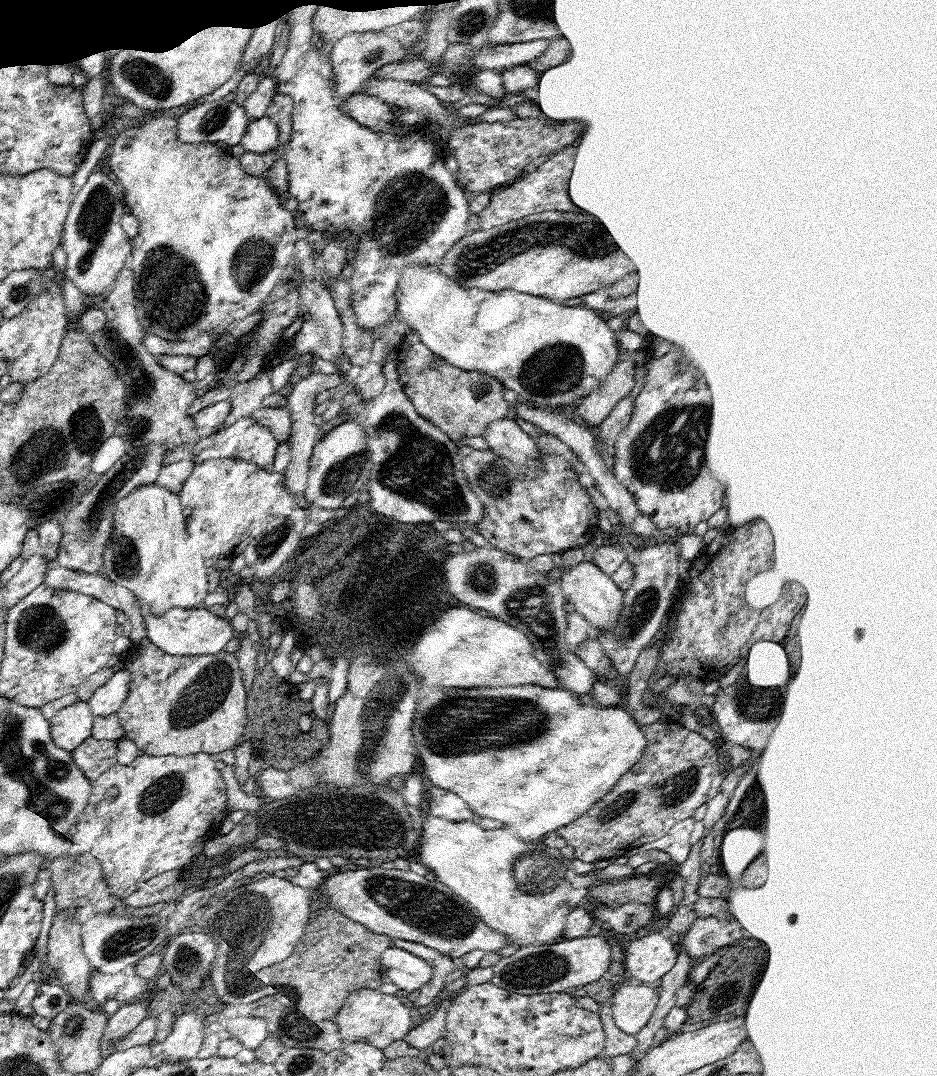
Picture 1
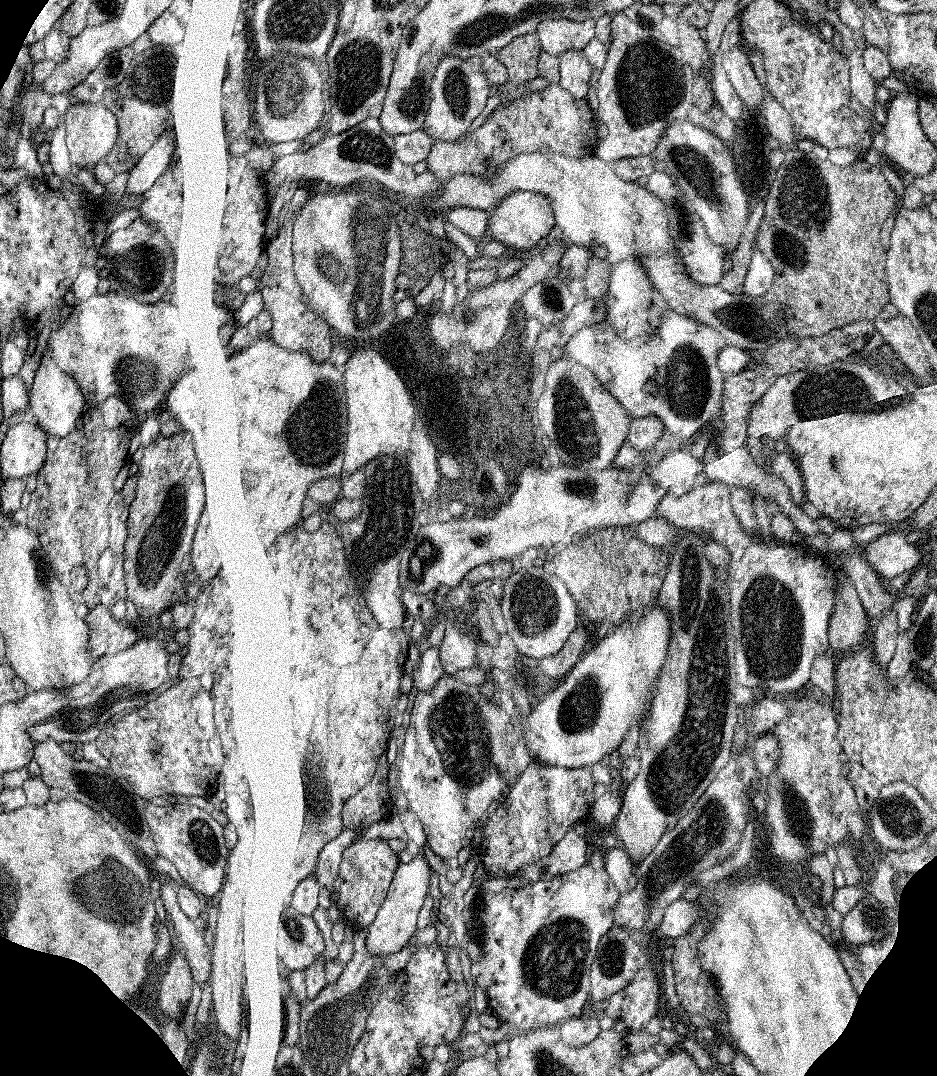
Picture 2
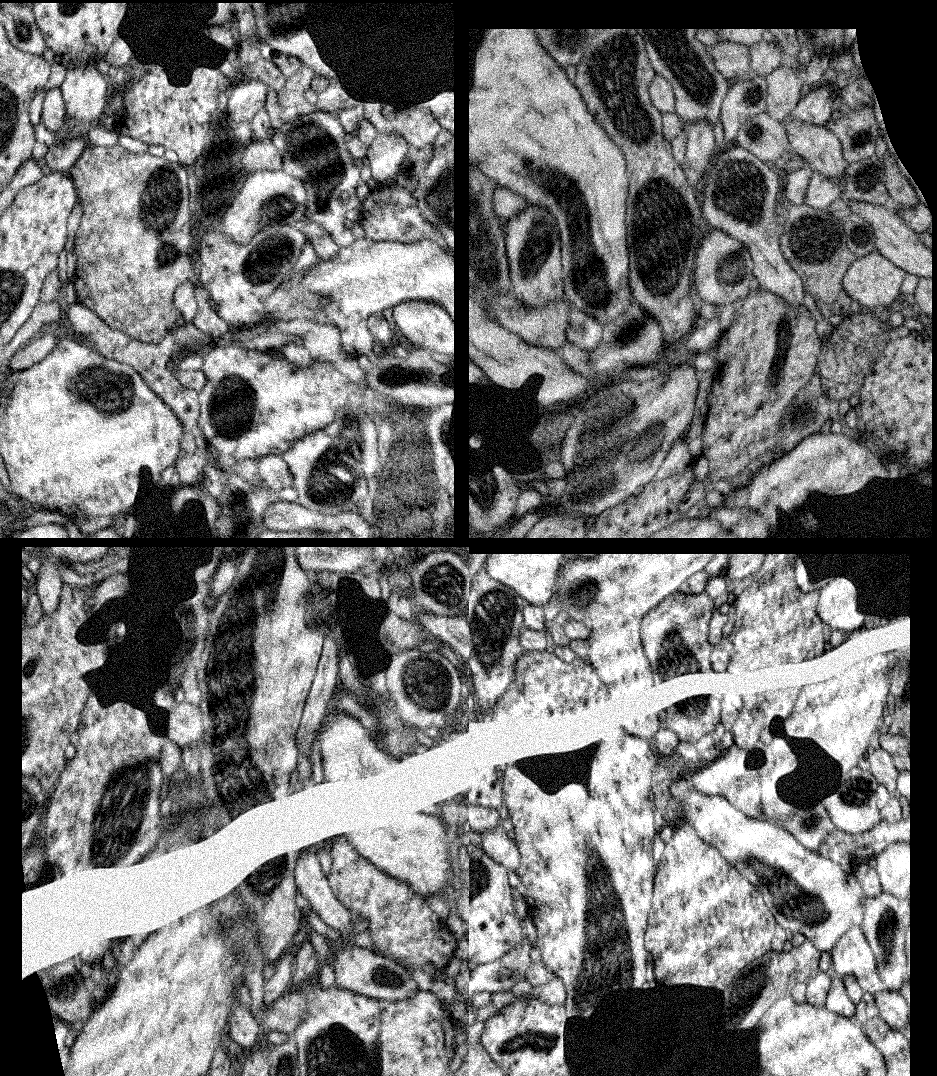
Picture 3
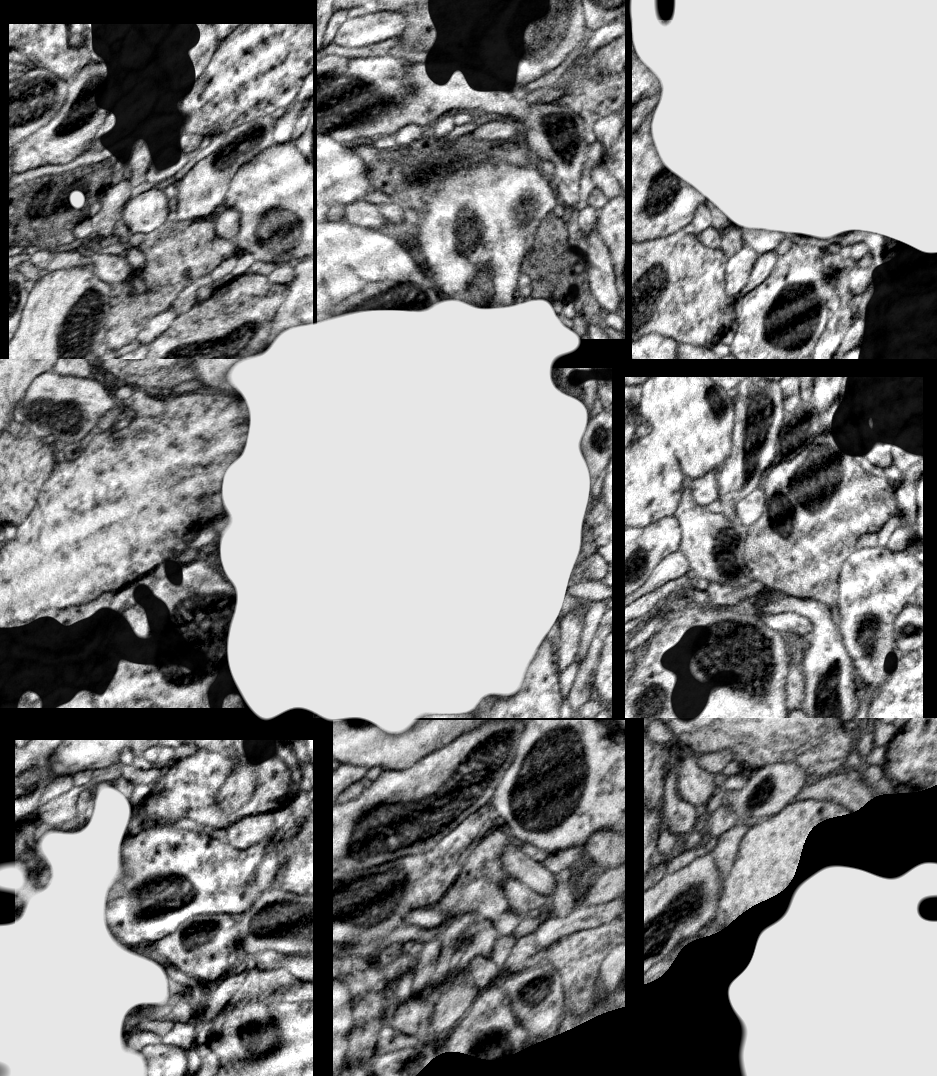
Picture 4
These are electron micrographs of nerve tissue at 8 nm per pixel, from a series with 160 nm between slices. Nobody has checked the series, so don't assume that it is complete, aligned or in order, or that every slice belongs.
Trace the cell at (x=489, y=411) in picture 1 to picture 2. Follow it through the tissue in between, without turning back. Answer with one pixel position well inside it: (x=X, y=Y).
(x=609, y=576)

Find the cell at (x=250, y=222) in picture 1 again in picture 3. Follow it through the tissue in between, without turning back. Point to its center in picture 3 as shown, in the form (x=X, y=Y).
(x=79, y=434)

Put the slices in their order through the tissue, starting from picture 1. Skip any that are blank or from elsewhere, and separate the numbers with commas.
1, 4, 2, 3

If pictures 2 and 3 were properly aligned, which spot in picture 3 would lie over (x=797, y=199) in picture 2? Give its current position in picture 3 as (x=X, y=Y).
(x=159, y=213)

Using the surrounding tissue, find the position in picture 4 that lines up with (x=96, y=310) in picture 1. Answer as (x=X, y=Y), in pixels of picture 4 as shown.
(x=813, y=643)

